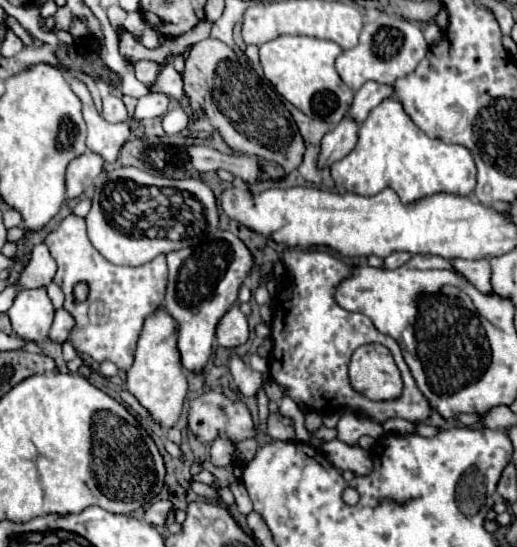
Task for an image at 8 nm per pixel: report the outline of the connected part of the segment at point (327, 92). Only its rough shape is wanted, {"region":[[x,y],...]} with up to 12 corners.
{"region":[[280,35],[264,77],[304,115],[338,125],[354,97],[330,41]]}

